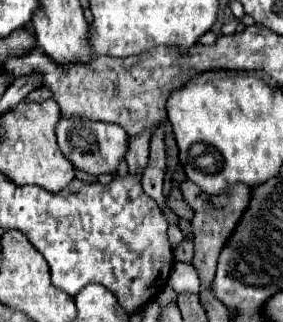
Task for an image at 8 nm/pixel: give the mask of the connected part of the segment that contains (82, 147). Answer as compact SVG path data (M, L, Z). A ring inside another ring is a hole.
M61 117L57 123L57 143L63 155L81 171L89 175L115 173L117 165L127 153L127 133L119 125L105 125L95 121L81 121L77 117Z

